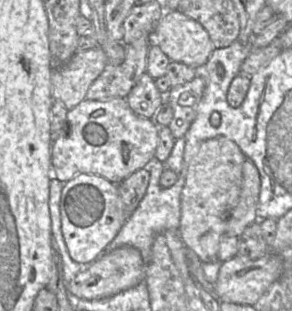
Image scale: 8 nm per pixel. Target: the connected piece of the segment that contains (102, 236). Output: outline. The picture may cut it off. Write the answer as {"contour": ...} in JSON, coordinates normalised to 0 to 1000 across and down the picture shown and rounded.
{"contour":[[[271,559],[219,588],[205,633],[209,743],[240,826],[271,849],[312,849],[363,804],[435,707],[404,592],[325,559]]]}

